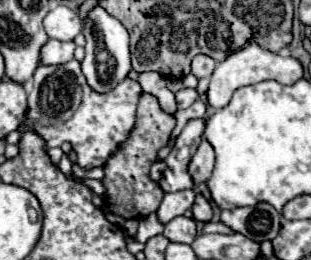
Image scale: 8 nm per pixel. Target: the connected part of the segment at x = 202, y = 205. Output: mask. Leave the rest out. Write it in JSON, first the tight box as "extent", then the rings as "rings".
{"extent":[192,193,212,223],"rings":[[[200,193],[196,195],[196,201],[192,205],[192,213],[194,213],[194,219],[202,221],[202,223],[208,223],[212,219],[212,207]]]}

